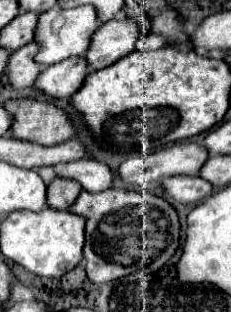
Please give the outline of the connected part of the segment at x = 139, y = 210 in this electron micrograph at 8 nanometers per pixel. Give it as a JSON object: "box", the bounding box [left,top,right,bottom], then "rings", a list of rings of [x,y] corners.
{"box":[72,188,180,284],"rings":[[[110,188],[90,194],[82,190],[72,206],[72,212],[86,218],[86,272],[96,284],[104,284],[142,270],[166,248],[170,248],[172,258],[180,246],[180,218],[176,208],[162,196],[150,192]]]}

